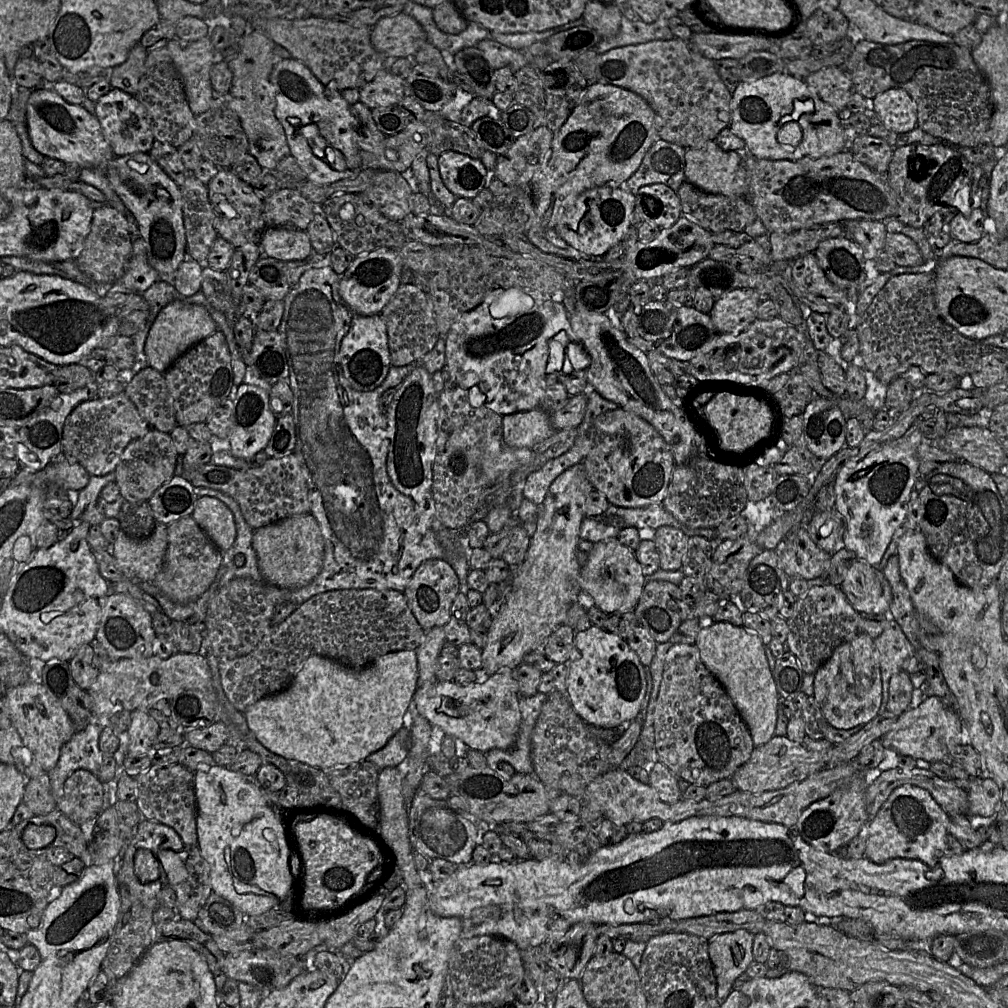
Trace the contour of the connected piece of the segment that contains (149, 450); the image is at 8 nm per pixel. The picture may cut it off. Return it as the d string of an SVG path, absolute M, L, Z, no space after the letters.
M151 428L144 436L131 441L114 471L120 496L130 502L148 501L155 491L175 475L177 456L170 432Z

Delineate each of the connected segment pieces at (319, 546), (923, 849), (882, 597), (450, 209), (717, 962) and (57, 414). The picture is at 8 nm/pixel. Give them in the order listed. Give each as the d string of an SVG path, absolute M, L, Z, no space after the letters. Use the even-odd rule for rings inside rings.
M312 514L295 515L254 530L253 548L265 584L294 590L308 585L322 570L324 539Z
M902 785L890 794L876 816L868 822L864 856L875 863L903 858L933 865L944 855L950 819L928 790L914 785Z
M856 561L839 587L857 612L888 615L892 591L883 571Z
M428 154L427 167L430 176L431 190L435 198L444 207L444 214L458 223L473 225L481 214L472 199L454 195L444 185L438 167L438 156Z
M738 929L708 940L708 952L717 980L717 998L722 1002L733 990L735 979L754 961L754 934Z
M93 379L85 387L71 393L59 393L52 403L32 415L18 429L18 443L15 456L20 467L32 470L43 470L50 461L57 461L62 457L62 431L65 420L71 412L81 403L97 398L99 384Z

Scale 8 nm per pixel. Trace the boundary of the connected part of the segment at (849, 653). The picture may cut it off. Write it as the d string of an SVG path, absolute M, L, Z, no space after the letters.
M865 632L840 644L815 673L814 695L829 725L851 729L866 725L879 715L882 677L874 639Z

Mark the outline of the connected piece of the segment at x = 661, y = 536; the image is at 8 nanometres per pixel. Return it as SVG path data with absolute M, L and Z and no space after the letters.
M664 525L656 529L654 542L659 553L662 570L681 570L687 541L688 536L681 529L670 525Z

